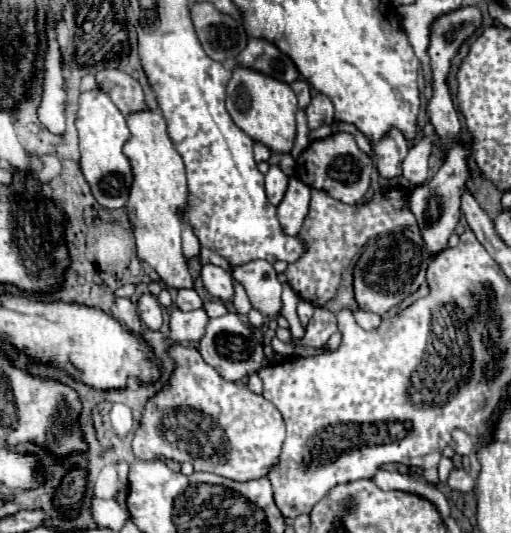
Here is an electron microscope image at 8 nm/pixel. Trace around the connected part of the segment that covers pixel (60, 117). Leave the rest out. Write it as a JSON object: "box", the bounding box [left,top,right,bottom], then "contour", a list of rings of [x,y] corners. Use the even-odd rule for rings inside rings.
{"box":[38,17,66,133],"contour":[[[48,17],[48,25],[46,25],[46,33],[48,33],[48,53],[46,53],[46,61],[44,61],[44,95],[42,95],[42,103],[38,109],[38,117],[40,121],[48,127],[48,131],[52,133],[64,133],[66,131],[66,117],[64,117],[64,99],[66,99],[66,91],[64,91],[64,77],[62,77],[62,55],[60,55],[60,47],[56,41],[56,23],[52,21],[54,17]]]}

